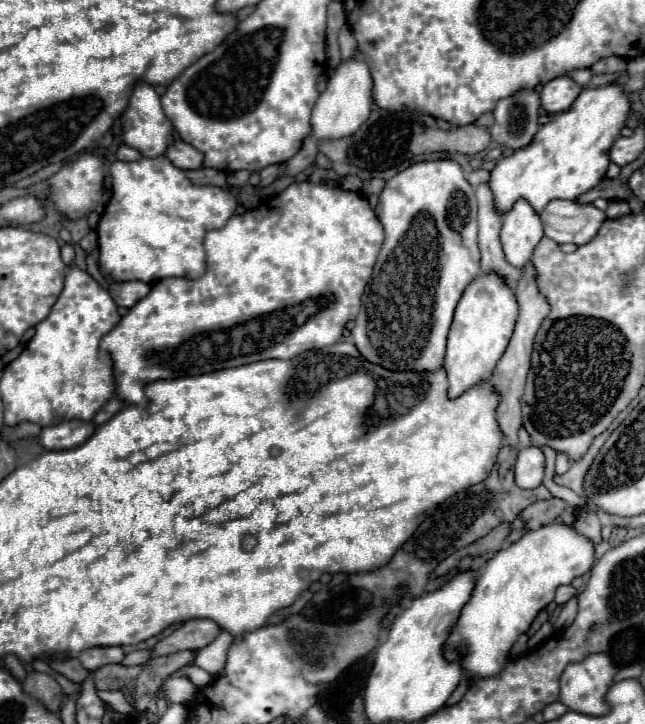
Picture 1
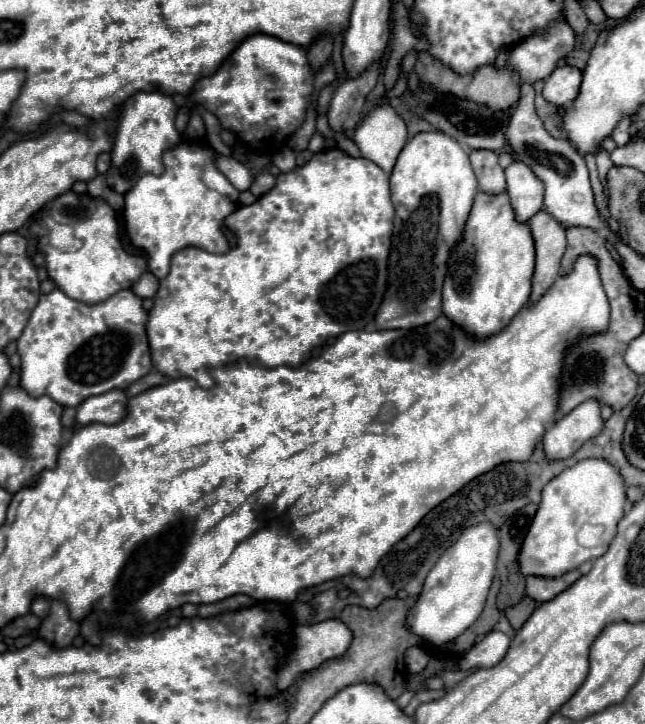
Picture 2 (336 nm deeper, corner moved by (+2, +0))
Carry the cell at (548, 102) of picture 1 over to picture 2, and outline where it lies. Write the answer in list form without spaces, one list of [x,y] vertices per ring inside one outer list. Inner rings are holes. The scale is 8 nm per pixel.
[[[561,66],[545,80],[543,98],[549,104],[563,108],[565,104],[577,98],[579,86],[581,86],[581,70],[575,66]]]

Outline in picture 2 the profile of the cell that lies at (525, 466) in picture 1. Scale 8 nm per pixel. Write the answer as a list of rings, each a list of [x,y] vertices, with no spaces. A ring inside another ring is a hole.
[[[583,402],[571,414],[559,418],[543,436],[543,450],[549,462],[571,458],[583,442],[599,434],[603,420],[599,416],[599,402]]]

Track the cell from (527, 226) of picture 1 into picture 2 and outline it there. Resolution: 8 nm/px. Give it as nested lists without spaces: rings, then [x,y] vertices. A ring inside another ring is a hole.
[[[513,162],[505,170],[505,176],[515,218],[517,222],[527,224],[543,208],[543,184],[527,166],[523,166],[523,162]]]

